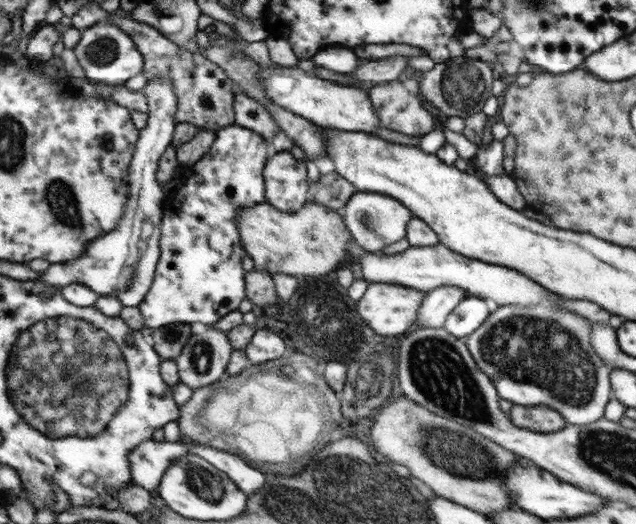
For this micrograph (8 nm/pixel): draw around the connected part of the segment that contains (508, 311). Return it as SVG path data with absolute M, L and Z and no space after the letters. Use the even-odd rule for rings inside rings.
M552 305L494 306L487 320L469 334L466 347L479 370L493 382L500 398L514 405L526 407L551 407L560 412L571 425L591 424L603 418L605 406L611 398L609 366L601 360L591 343L592 328L589 320L573 311L562 312Z

